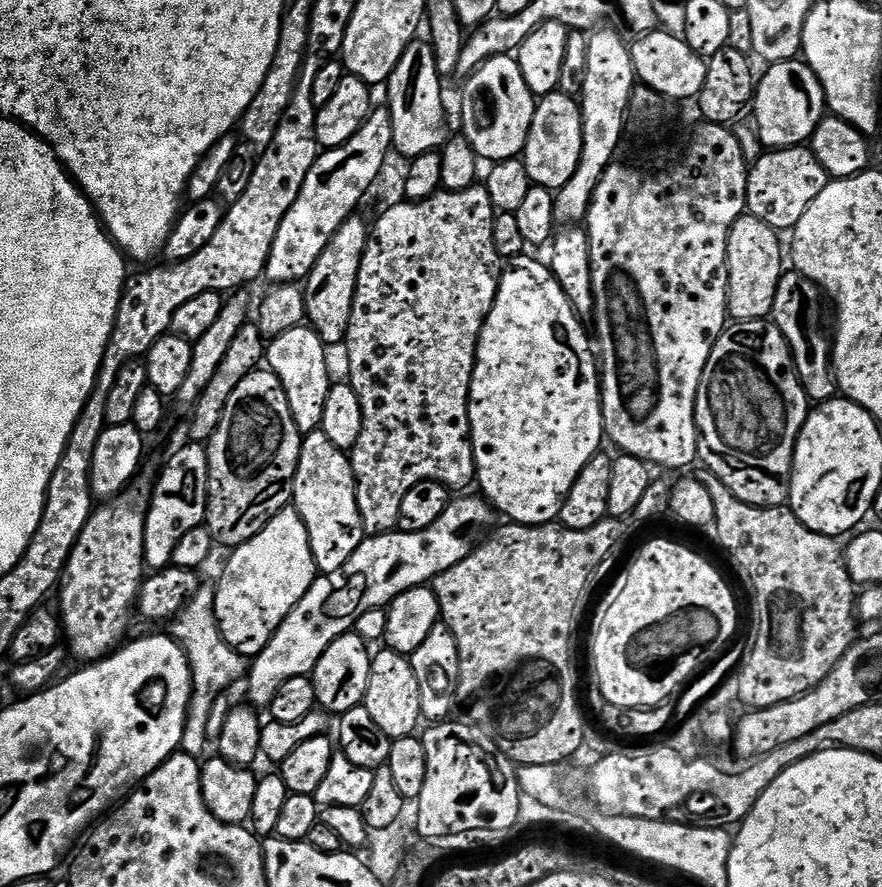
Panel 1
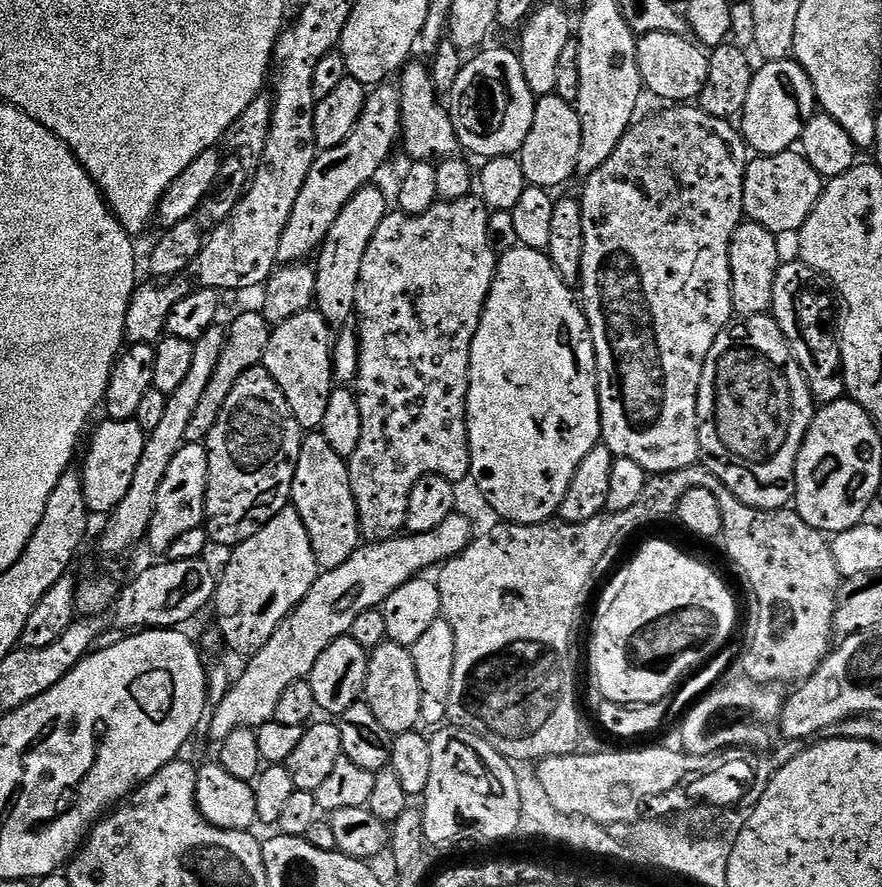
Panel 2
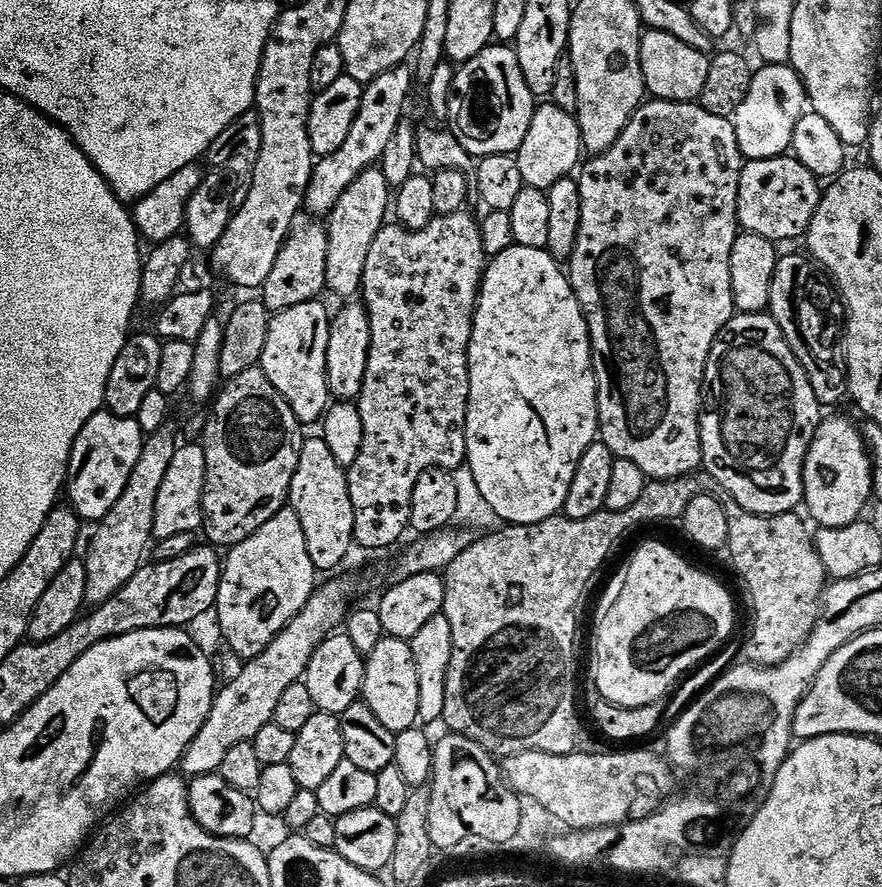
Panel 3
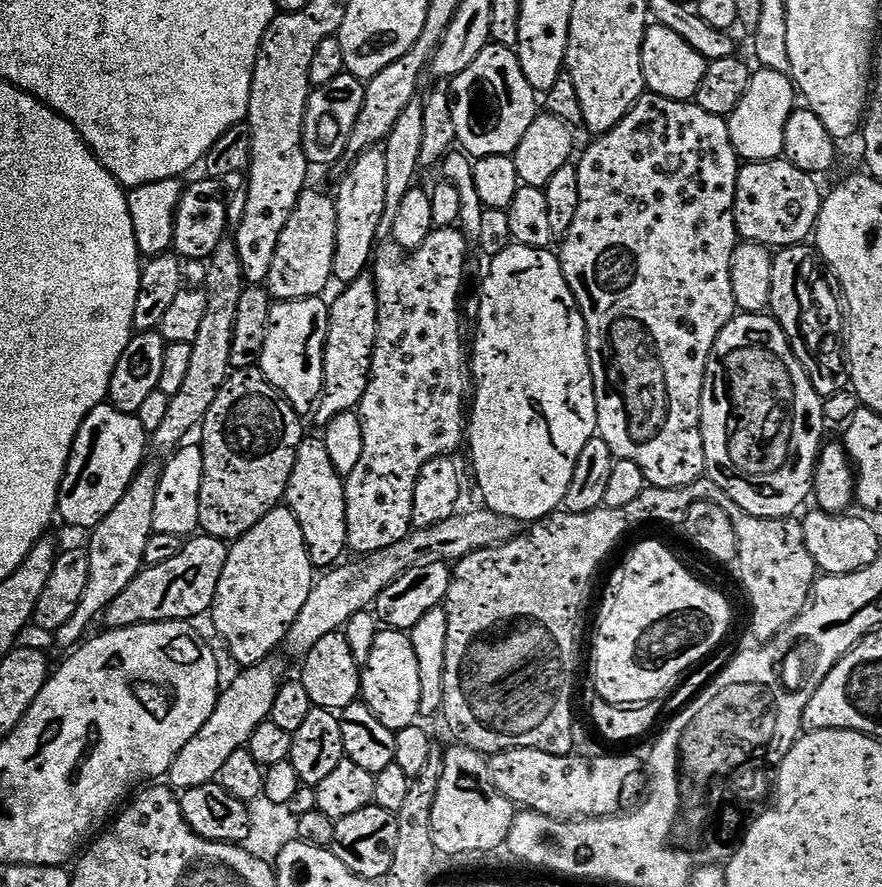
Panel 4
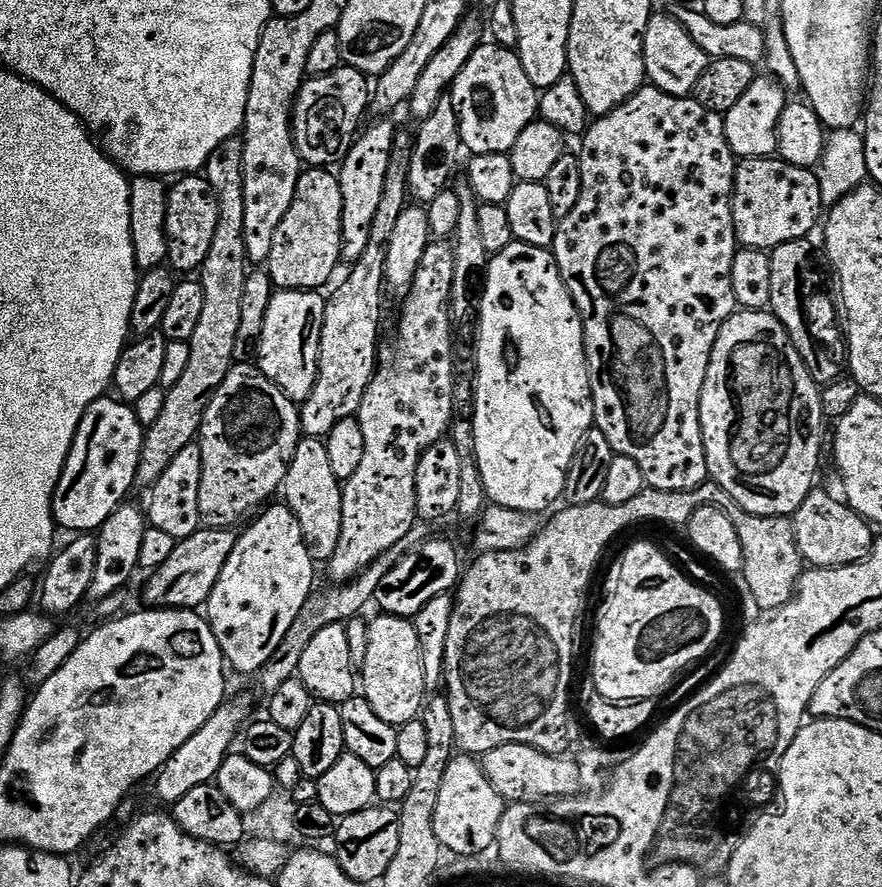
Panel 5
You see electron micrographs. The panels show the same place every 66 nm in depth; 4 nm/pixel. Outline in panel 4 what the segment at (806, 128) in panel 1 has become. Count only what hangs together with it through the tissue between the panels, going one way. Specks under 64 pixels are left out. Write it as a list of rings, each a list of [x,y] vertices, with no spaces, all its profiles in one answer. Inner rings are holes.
[[[769,68],[757,71],[753,75],[742,102],[738,102],[732,115],[727,117],[730,142],[741,161],[775,160],[784,156],[786,122],[797,104],[798,89],[793,84],[791,75]]]

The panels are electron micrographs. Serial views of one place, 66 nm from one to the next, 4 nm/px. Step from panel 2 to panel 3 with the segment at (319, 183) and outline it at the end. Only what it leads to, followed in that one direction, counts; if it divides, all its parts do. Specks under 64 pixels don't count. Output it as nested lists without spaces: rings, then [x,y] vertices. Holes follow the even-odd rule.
[[[401,66],[386,70],[378,78],[374,78],[364,89],[362,106],[354,118],[354,126],[350,126],[350,135],[346,142],[334,150],[334,154],[319,157],[315,161],[312,177],[308,183],[308,195],[306,197],[306,208],[313,217],[324,218],[336,209],[336,203],[342,194],[368,168],[379,165],[398,128],[399,120],[406,115],[404,107],[408,104],[408,95],[414,89],[414,72],[411,67]]]

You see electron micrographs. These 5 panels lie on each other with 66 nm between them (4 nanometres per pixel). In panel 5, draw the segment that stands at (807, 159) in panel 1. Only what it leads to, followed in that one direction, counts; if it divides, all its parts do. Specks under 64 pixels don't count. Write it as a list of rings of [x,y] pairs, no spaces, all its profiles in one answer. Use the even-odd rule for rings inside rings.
[[[748,158],[737,167],[736,181],[732,187],[732,217],[737,241],[745,248],[771,250],[786,242],[811,237],[812,231],[821,223],[820,188],[817,173],[807,168],[787,164],[779,158]]]

